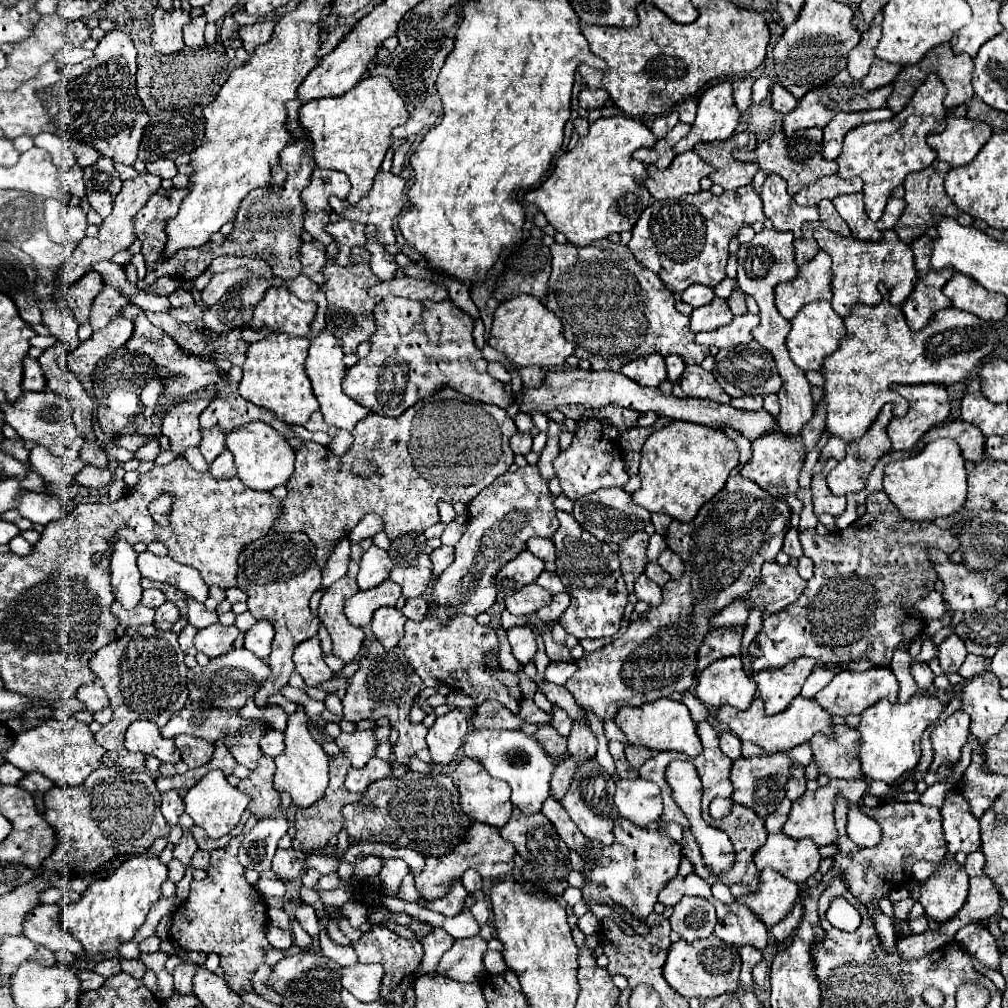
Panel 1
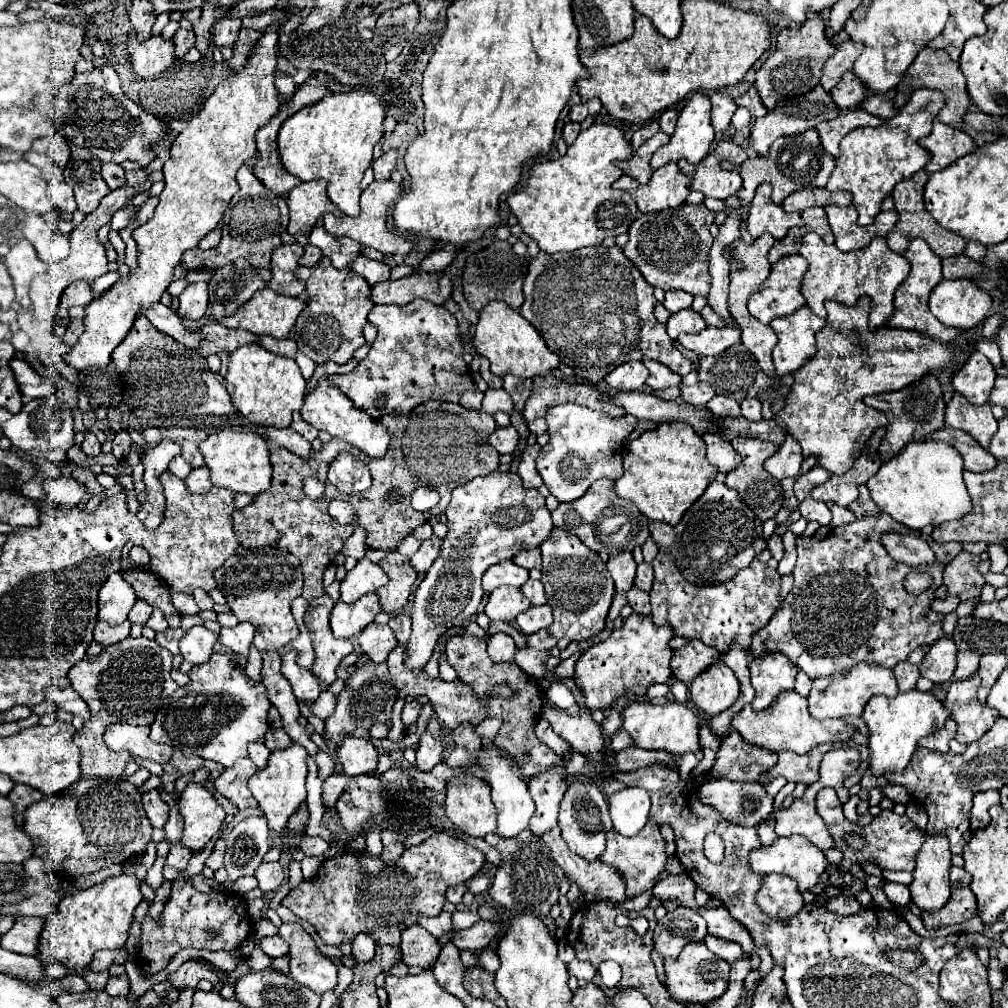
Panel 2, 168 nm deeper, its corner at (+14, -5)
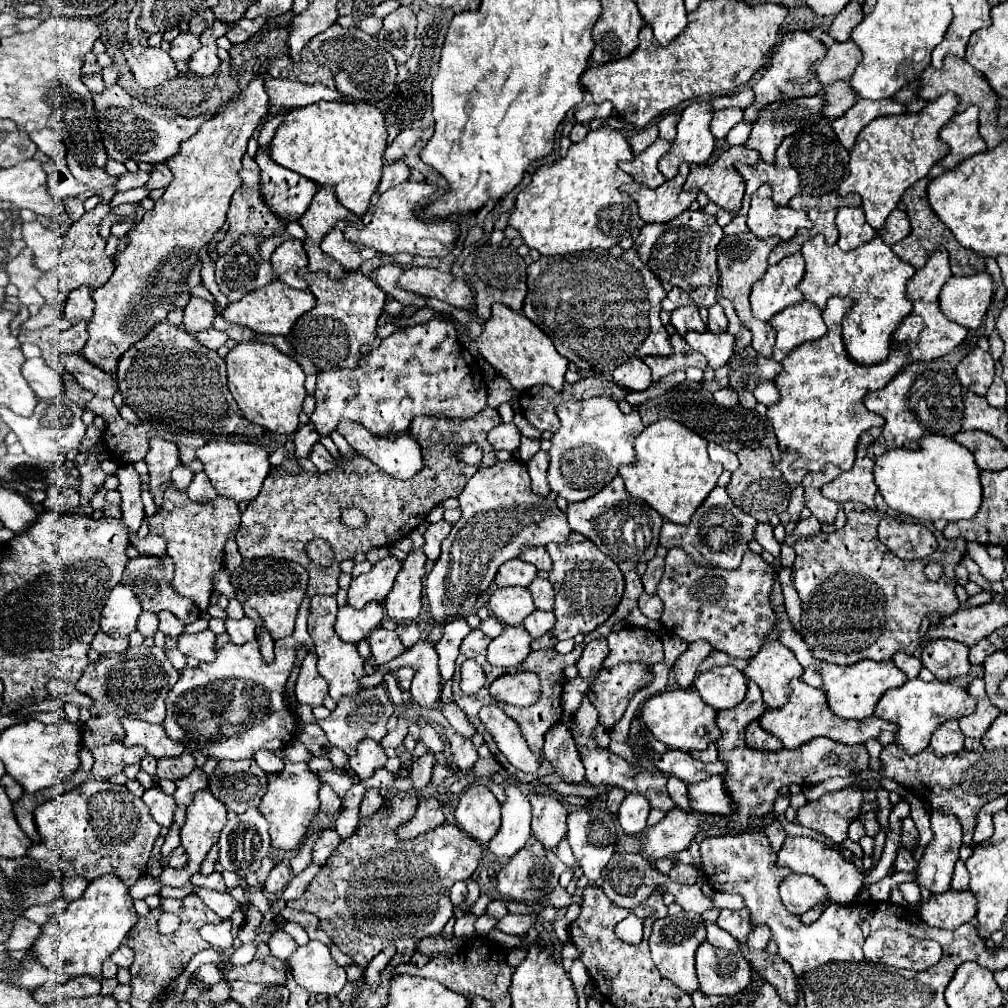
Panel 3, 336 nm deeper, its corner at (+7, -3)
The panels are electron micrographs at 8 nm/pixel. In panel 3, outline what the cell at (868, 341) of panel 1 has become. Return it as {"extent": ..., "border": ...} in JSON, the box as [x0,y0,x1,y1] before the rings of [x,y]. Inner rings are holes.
{"extent":[767,298,909,472],"border":[[[829,298],[823,310],[823,320],[827,324],[825,336],[803,342],[791,350],[781,362],[783,370],[773,378],[781,398],[767,408],[767,418],[775,430],[781,452],[797,452],[797,460],[791,468],[819,472],[823,464],[831,462],[841,470],[851,470],[861,432],[885,424],[879,414],[863,406],[863,396],[883,388],[905,364],[909,364],[907,350],[903,348],[895,348],[885,362],[875,366],[859,366],[847,356],[841,338],[841,320],[851,304],[849,298]]]}

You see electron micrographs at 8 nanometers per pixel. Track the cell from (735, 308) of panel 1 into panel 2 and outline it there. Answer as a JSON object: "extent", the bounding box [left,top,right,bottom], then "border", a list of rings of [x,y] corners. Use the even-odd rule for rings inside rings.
{"extent":[700,306,726,328],"border":[[[704,306],[704,310],[700,312],[702,316],[704,316],[704,320],[708,322],[708,326],[716,326],[716,328],[722,328],[722,326],[726,326],[726,322],[724,322],[724,318],[720,318],[714,310],[712,310],[712,306]]]}

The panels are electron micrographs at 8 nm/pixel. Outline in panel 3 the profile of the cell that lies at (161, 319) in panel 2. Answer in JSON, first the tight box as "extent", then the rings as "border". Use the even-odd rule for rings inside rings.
{"extent":[193,328,227,350],"border":[[[209,328],[209,330],[203,330],[203,332],[197,332],[193,334],[201,344],[205,344],[207,348],[211,350],[217,350],[219,346],[223,346],[227,342],[227,334],[225,332],[219,332],[215,328]]]}

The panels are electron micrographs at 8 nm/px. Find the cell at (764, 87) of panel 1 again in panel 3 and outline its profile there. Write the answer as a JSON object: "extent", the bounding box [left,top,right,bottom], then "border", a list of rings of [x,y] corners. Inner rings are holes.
{"extent":[727,122,751,146],"border":[[[741,122],[739,126],[735,126],[733,128],[733,132],[729,132],[727,134],[727,144],[729,146],[741,146],[741,144],[745,144],[745,140],[747,140],[747,136],[749,136],[749,132],[751,132],[751,124],[745,124],[745,122]]]}

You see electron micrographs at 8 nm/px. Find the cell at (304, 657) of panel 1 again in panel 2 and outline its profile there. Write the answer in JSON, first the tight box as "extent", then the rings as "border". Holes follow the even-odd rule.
{"extent":[282,652,320,700],"border":[[[288,652],[282,656],[282,674],[288,678],[288,682],[292,684],[294,696],[298,700],[316,700],[320,696],[320,686],[318,680],[314,678],[314,674],[306,668],[302,668],[298,662],[298,654],[296,652]]]}

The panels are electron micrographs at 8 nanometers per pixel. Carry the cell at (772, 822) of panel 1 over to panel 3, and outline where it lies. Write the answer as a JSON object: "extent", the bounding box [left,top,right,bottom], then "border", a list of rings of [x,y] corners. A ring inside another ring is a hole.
{"extent":[765,820,787,852],"border":[[[775,820],[771,826],[765,828],[765,834],[767,834],[769,842],[771,842],[773,852],[779,852],[779,848],[783,846],[783,842],[785,842],[785,838],[787,838],[787,834],[785,834],[785,830],[783,830],[783,824],[781,824],[779,820]]]}

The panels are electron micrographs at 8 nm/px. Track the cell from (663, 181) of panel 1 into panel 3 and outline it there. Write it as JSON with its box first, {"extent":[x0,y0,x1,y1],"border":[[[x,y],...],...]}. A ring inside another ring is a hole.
{"extent":[623,164,697,224],"border":[[[681,164],[679,174],[655,190],[647,188],[647,186],[639,186],[637,182],[633,182],[631,186],[627,184],[623,190],[635,198],[635,202],[639,206],[639,216],[643,218],[643,222],[661,224],[661,222],[673,220],[675,216],[685,212],[696,199],[697,192],[683,191],[683,184],[685,184],[689,172],[691,172],[691,166]]]}

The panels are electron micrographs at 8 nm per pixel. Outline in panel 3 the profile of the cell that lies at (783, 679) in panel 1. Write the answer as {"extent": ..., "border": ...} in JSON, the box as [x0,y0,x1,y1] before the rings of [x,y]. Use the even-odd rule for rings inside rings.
{"extent":[743,640,803,708],"border":[[[773,640],[765,642],[759,654],[749,660],[743,674],[761,688],[767,708],[781,708],[791,692],[789,682],[803,674],[803,666],[787,646]]]}

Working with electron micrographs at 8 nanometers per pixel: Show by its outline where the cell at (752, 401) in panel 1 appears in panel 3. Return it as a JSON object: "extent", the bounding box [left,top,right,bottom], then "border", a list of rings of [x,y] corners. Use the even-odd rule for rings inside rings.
{"extent":[713,388,739,408],"border":[[[721,388],[721,390],[713,392],[713,396],[715,396],[715,402],[723,408],[735,408],[739,404],[737,392],[733,388]]]}

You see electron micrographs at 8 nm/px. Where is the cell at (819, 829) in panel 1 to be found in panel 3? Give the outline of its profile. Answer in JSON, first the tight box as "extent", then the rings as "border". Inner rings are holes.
{"extent":[797,786,862,844],"border":[[[849,786],[805,804],[797,810],[797,820],[799,824],[831,838],[835,844],[841,844],[847,838],[849,824],[859,816],[862,804],[862,791]]]}

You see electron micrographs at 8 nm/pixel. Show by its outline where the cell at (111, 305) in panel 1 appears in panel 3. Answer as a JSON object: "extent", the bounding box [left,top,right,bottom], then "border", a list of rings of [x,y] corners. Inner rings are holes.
{"extent":[57,322,87,354],"border":[[[79,322],[67,332],[61,332],[57,338],[57,350],[61,354],[79,354],[87,342],[87,322]]]}

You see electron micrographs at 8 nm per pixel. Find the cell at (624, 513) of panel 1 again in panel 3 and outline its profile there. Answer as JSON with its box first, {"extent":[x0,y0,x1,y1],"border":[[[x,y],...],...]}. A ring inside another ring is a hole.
{"extent":[567,476,663,564],"border":[[[619,476],[607,488],[603,488],[603,492],[591,496],[591,500],[585,500],[583,504],[569,504],[567,518],[573,532],[579,532],[585,538],[593,540],[599,550],[603,550],[617,564],[627,560],[637,564],[649,562],[659,546],[659,530],[663,526],[659,512],[653,510],[647,502],[627,494]]]}

